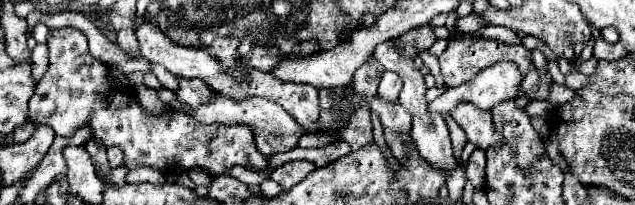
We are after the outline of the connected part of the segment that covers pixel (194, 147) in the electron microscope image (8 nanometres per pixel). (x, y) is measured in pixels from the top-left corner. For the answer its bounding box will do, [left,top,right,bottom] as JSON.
[29,29,267,177]

